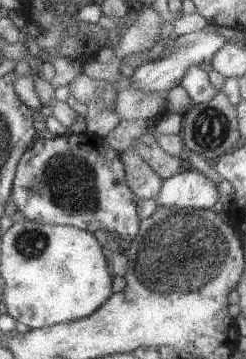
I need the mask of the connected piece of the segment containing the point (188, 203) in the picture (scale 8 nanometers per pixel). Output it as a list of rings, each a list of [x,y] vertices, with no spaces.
[[[184,170],[162,181],[157,204],[185,210],[210,209],[219,201],[217,185],[199,170]]]

